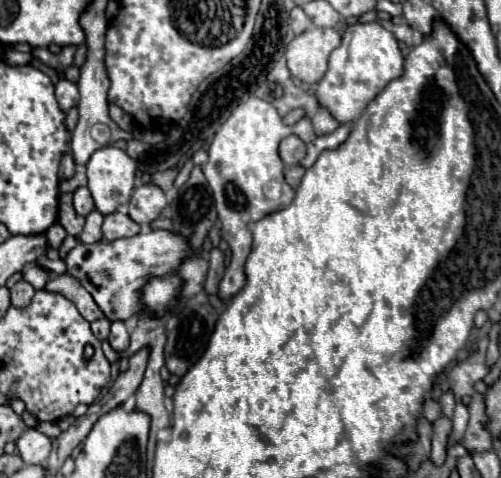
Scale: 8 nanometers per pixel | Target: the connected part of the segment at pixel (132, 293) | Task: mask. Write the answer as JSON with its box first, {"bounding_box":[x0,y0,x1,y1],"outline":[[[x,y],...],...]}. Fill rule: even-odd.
{"bounding_box":[66,230,194,322],"outline":[[[150,230],[140,232],[132,238],[120,238],[114,242],[96,242],[96,244],[78,244],[66,256],[68,274],[80,280],[80,284],[92,294],[98,308],[104,316],[114,322],[126,322],[140,312],[140,294],[150,276],[164,276],[182,266],[186,258],[194,256],[192,248],[170,230]]]}

